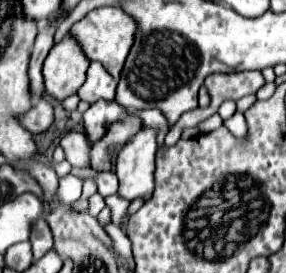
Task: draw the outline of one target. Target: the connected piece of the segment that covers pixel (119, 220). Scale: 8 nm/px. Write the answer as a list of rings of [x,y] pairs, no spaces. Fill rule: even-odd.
[[[112,195],[106,197],[106,207],[110,207],[112,211],[112,223],[116,223],[124,233],[126,233],[126,209],[128,209],[128,201],[124,201],[120,195]]]

